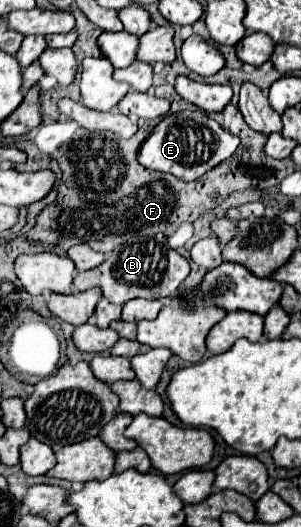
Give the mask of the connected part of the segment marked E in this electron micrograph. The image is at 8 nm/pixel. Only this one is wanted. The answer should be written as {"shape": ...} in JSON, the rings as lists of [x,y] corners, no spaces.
{"shape":[[[179,111],[167,113],[163,121],[153,129],[149,139],[139,149],[139,163],[147,169],[171,173],[179,179],[193,181],[229,159],[237,149],[239,137],[231,135],[217,121],[207,117],[203,111]]]}

